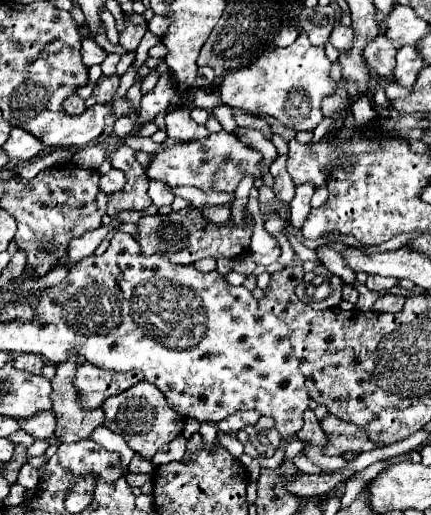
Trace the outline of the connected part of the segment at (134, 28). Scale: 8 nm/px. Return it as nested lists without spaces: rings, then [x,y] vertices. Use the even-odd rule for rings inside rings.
[[[123,17],[123,23],[125,23],[125,29],[119,33],[119,43],[127,49],[127,51],[135,51],[141,37],[145,35],[147,31],[147,25],[136,25],[129,19],[129,17]]]

